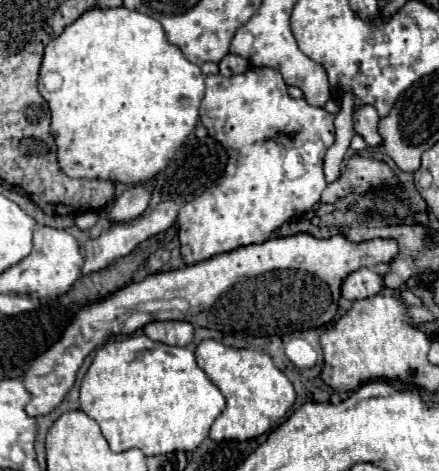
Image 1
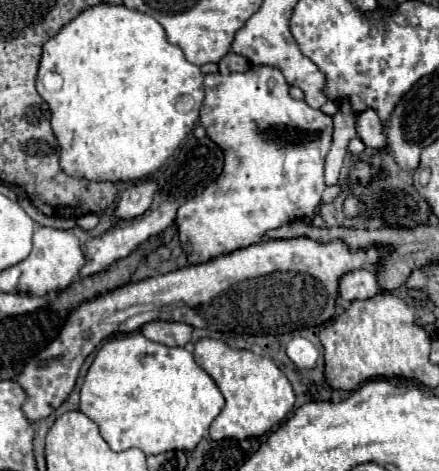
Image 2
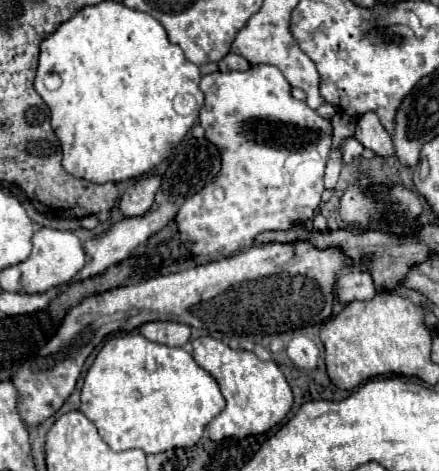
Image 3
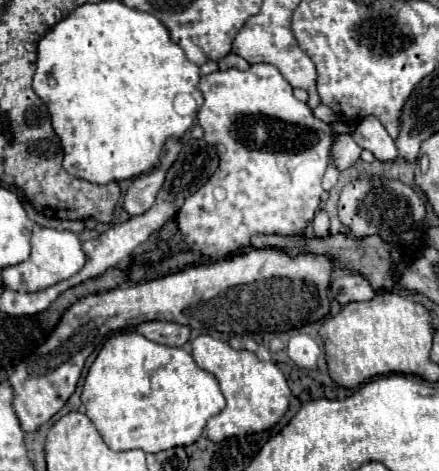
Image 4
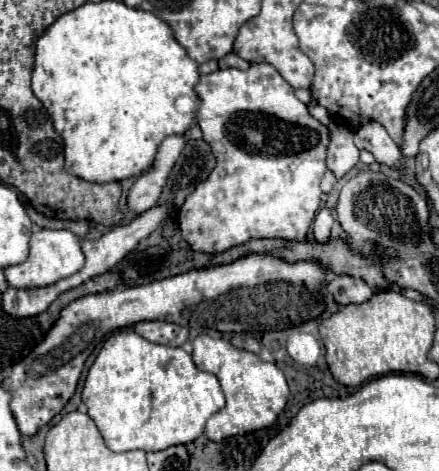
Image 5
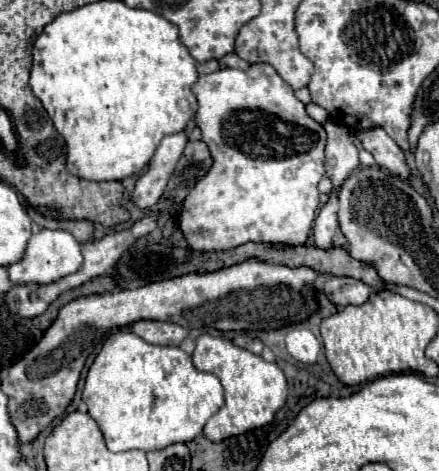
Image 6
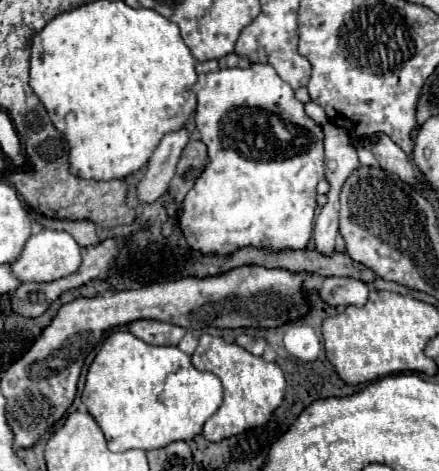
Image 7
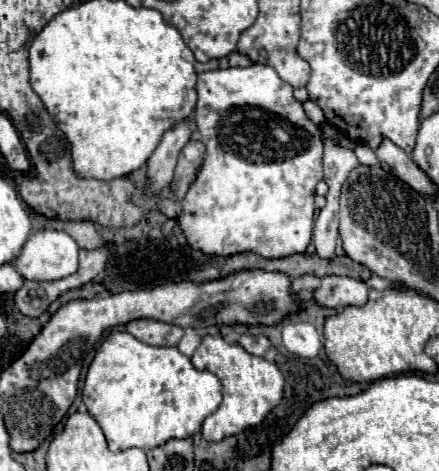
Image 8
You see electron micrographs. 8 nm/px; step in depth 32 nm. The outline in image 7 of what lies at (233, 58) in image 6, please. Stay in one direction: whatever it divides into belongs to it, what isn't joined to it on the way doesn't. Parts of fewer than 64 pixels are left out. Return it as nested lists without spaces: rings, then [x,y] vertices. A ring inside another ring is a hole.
[[[232,52],[232,54],[228,54],[228,56],[224,56],[224,58],[220,60],[220,66],[222,66],[222,68],[248,68],[250,62]]]

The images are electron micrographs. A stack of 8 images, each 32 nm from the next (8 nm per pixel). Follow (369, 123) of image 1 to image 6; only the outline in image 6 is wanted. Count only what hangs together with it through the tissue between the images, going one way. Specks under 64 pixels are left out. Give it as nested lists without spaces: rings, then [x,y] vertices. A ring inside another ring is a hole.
[[[374,126],[374,128],[368,128],[368,130],[362,130],[358,132],[354,144],[358,148],[364,148],[368,150],[376,162],[384,168],[388,168],[390,172],[398,174],[400,178],[408,178],[410,174],[410,168],[406,164],[406,158],[404,158],[404,152],[400,150],[400,146],[384,132],[384,128],[380,126]]]

